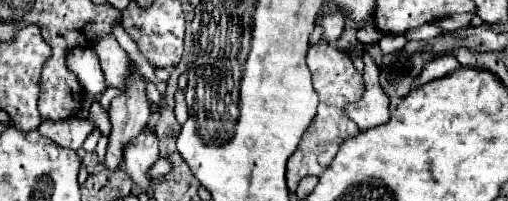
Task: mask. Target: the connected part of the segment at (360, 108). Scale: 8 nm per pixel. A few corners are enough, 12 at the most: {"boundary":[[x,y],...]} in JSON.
{"boundary":[[365,54],[365,94],[345,114],[369,130],[389,122],[381,70]]}

